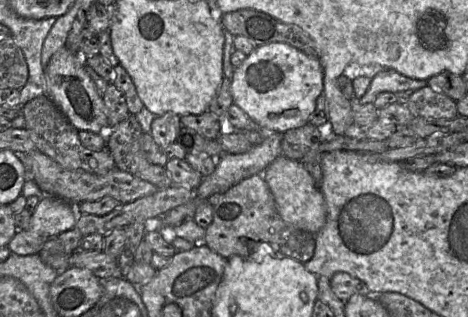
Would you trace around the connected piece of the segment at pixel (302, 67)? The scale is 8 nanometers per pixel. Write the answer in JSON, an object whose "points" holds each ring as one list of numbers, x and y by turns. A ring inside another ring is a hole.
{"points":[[285,43,255,47,242,65,234,69,230,84,233,104,241,108,263,133,284,134,309,123,323,89,319,59]]}

